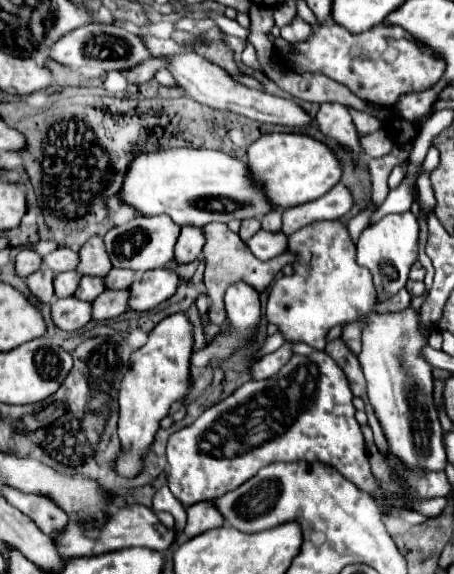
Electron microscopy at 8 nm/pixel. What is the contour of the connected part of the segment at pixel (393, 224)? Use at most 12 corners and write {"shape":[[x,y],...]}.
{"shape":[[411,212],[383,216],[357,240],[379,300],[405,286],[419,254]]}

